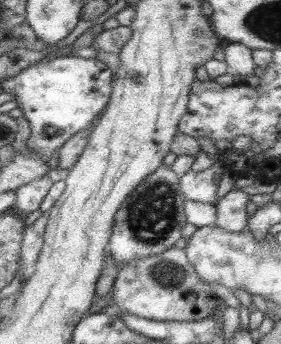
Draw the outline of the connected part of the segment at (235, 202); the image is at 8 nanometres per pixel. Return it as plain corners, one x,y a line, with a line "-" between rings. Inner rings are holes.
230,189
222,198
215,202
216,218
214,227
228,230
228,232
242,232
247,227
246,204
249,192

